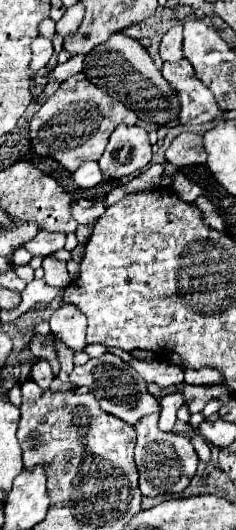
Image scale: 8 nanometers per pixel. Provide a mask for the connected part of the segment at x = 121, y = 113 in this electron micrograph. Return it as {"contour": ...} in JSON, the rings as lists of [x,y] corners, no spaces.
{"contour":[[[72,75],[66,79],[56,93],[40,107],[30,121],[32,149],[38,155],[56,159],[68,171],[76,171],[84,161],[98,161],[108,143],[108,135],[120,125],[134,125],[138,115],[126,109],[122,103],[106,95],[106,91],[92,85],[84,75]]]}

